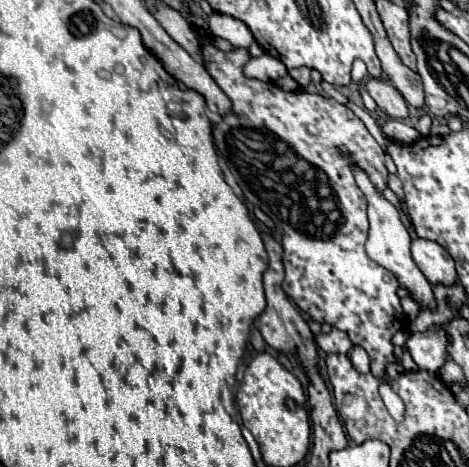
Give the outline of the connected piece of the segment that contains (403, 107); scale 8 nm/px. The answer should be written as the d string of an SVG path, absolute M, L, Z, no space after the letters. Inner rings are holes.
M369 77L365 83L365 89L369 91L369 95L375 99L377 107L391 119L407 119L409 117L409 109L407 103L403 101L403 95L389 83L381 81L381 79L373 79Z

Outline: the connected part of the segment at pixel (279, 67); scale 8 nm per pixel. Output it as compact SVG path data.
M263 53L261 57L249 59L243 65L243 75L259 81L277 81L279 77L287 75L287 67L279 59L271 57L269 53Z

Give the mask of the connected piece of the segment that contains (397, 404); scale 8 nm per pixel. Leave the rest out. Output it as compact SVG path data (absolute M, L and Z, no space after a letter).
M383 383L383 385L379 387L379 393L381 393L381 397L383 397L383 401L385 401L385 405L387 405L391 417L393 417L395 421L403 421L405 403L401 401L401 397L399 397L387 383Z

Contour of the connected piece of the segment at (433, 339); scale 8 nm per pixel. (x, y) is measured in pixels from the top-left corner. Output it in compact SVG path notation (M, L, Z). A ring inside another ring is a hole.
M435 329L411 333L403 347L417 367L427 373L435 373L447 359L447 349L443 349L443 333L435 333Z

